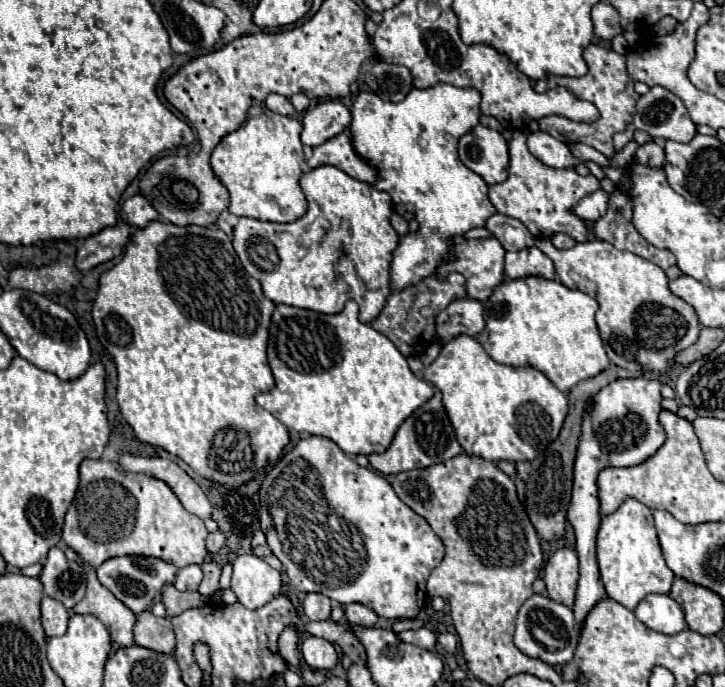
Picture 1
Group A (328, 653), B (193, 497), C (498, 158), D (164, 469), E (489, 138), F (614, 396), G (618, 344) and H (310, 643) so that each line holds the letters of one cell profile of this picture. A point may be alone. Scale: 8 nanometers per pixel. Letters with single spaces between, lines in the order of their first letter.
A H
B D
C E
F
G

